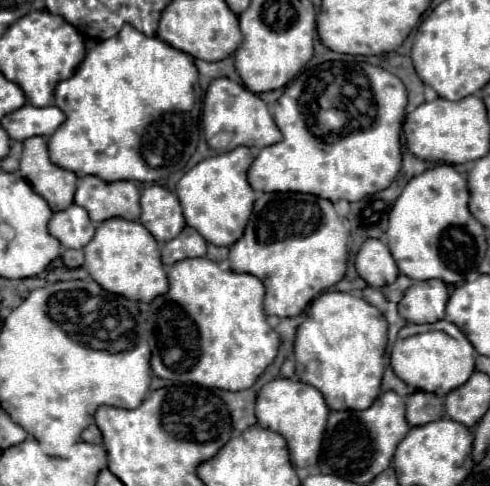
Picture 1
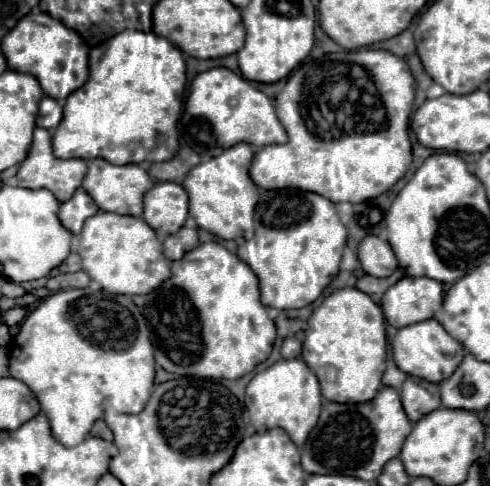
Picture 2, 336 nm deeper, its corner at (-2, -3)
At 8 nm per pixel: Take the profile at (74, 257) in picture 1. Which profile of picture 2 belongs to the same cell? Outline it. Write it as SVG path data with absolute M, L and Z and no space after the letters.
M72 252L62 264L60 264L60 272L78 272L82 270L82 260L76 252Z

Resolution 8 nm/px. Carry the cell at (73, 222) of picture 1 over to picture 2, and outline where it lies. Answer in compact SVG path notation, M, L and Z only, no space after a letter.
M78 188L70 200L60 204L58 218L64 224L64 228L68 228L72 234L78 236L84 220L94 214L98 214L94 200L88 196L88 192L84 192L84 188Z

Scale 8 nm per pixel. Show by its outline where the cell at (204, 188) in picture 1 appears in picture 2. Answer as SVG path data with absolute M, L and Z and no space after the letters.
M236 144L224 150L220 156L210 158L208 162L198 164L188 172L182 186L188 192L190 216L196 220L198 228L204 228L224 240L234 240L254 228L258 188L248 176L252 156L254 150L250 144Z

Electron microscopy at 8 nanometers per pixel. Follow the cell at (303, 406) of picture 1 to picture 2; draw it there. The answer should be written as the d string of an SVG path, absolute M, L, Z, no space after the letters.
M302 358L278 360L266 370L258 372L248 382L244 406L250 412L250 424L256 428L256 432L264 432L278 426L290 434L296 446L302 446L320 416L322 396L320 396L318 378Z

